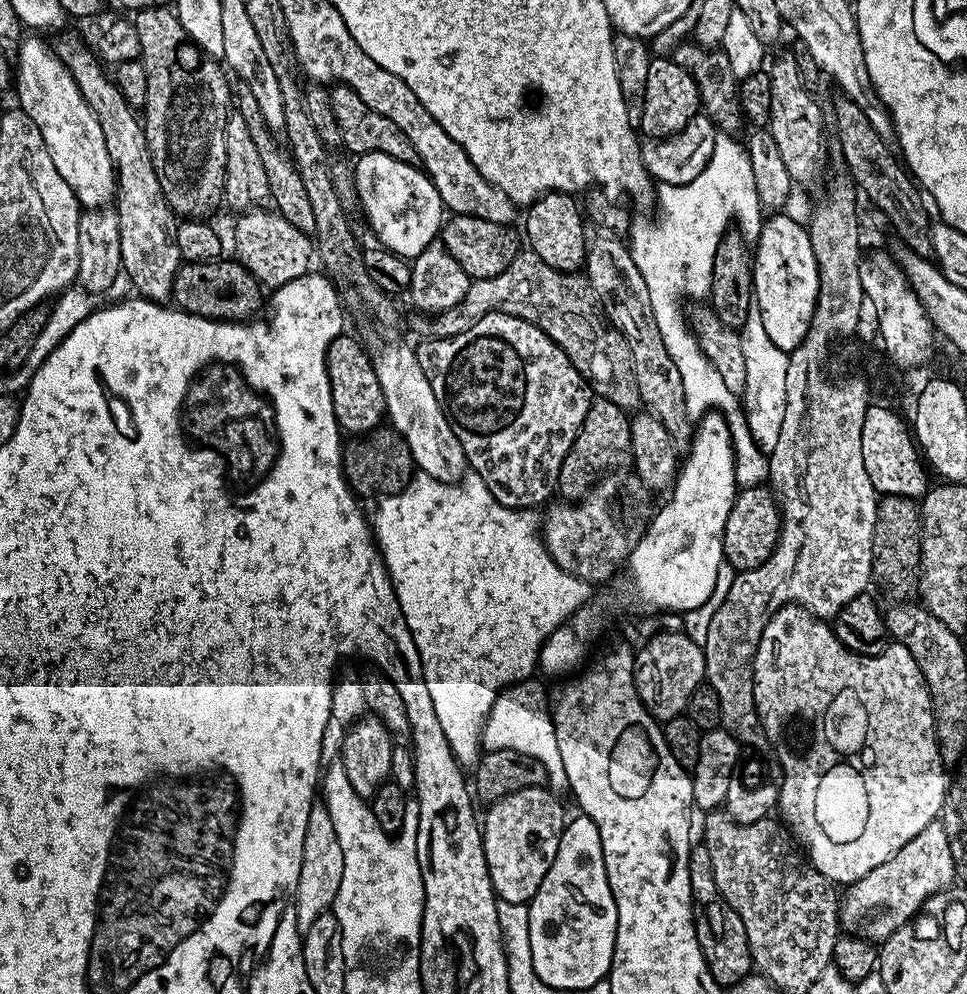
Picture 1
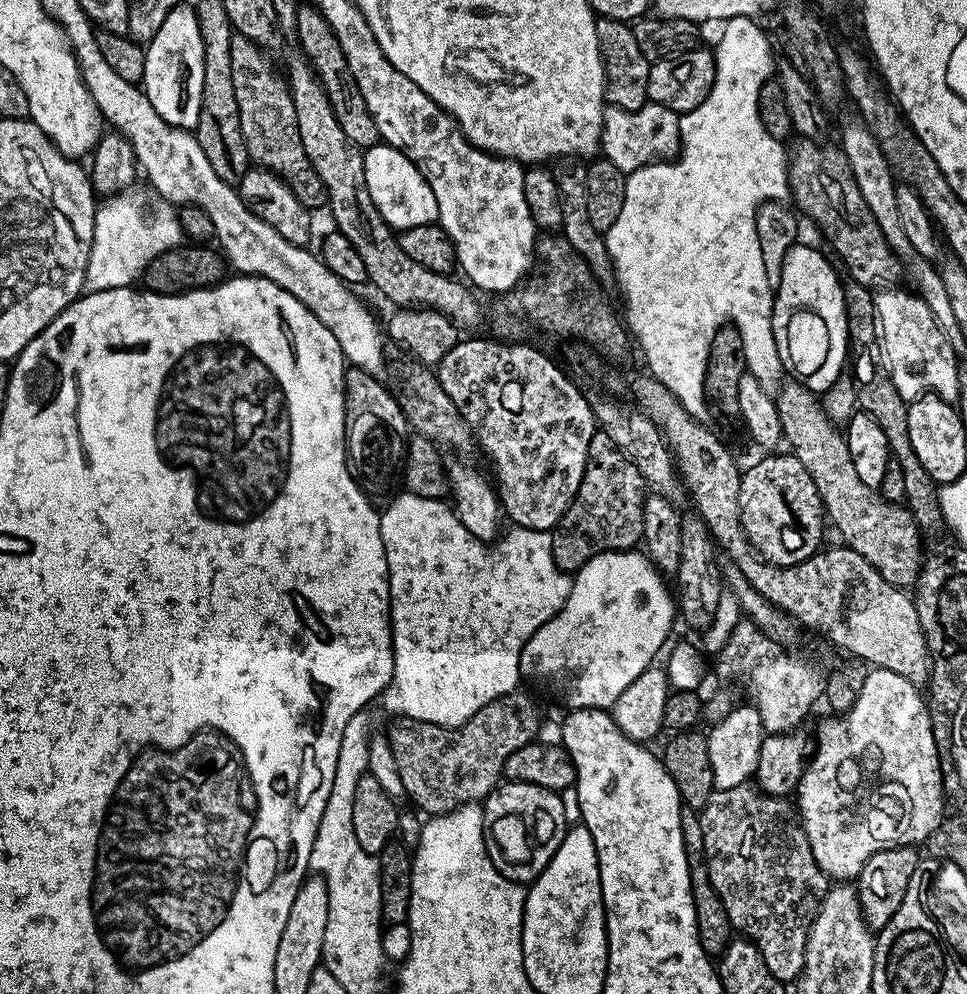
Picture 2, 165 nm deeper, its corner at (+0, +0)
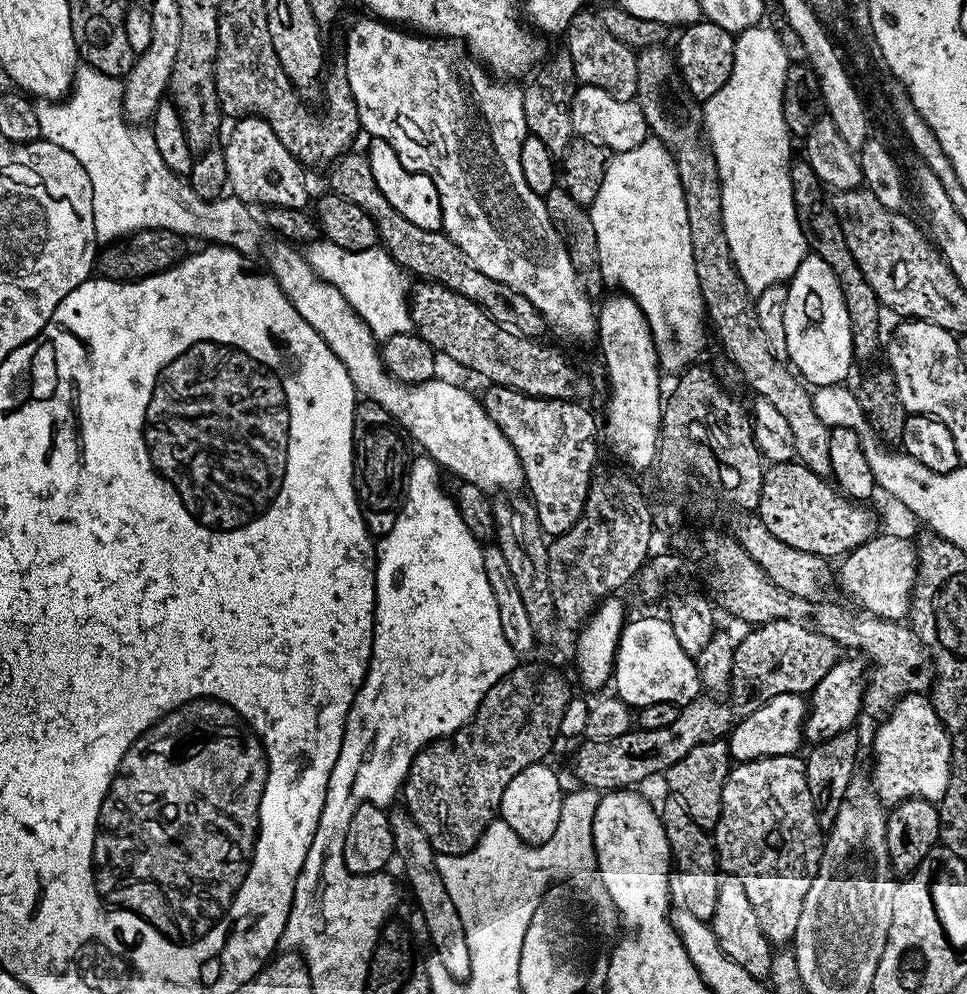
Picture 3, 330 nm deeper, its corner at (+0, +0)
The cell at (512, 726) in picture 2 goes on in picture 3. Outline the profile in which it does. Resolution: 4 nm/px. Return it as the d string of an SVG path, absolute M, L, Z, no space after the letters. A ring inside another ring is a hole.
M548 664L517 666L500 679L482 698L478 710L467 724L442 740L434 740L412 759L408 777L404 779L402 804L422 826L422 834L430 842L432 851L441 856L466 854L480 840L494 814L499 813L502 794L510 786L510 778L526 766L543 761L560 736L562 714L574 699L568 680Z

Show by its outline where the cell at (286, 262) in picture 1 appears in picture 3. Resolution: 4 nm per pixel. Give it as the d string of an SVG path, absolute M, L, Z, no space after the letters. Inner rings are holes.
M245 116L237 119L228 136L228 144L223 145L226 158L226 174L231 195L249 206L292 207L307 209L308 188L304 185L306 169L297 162L278 142L278 134L270 130L265 120L256 116Z

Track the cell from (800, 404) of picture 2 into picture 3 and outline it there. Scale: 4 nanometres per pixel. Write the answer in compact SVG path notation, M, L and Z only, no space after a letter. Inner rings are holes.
M664 46L645 48L637 55L638 90L635 101L646 118L649 133L660 139L676 160L679 191L687 212L690 261L701 288L707 323L711 331L712 328L716 331L725 354L736 363L741 378L756 391L755 395L770 402L778 409L778 414L786 418L794 434L796 460L814 474L827 477L830 473L830 428L815 414L813 393L806 387L805 381L776 356L758 323L753 293L746 290L746 282L742 282L742 274L738 274L732 261L730 242L726 242L722 222L722 186L716 159L706 143L701 101L688 93L688 87L676 67L675 55L666 49Z

